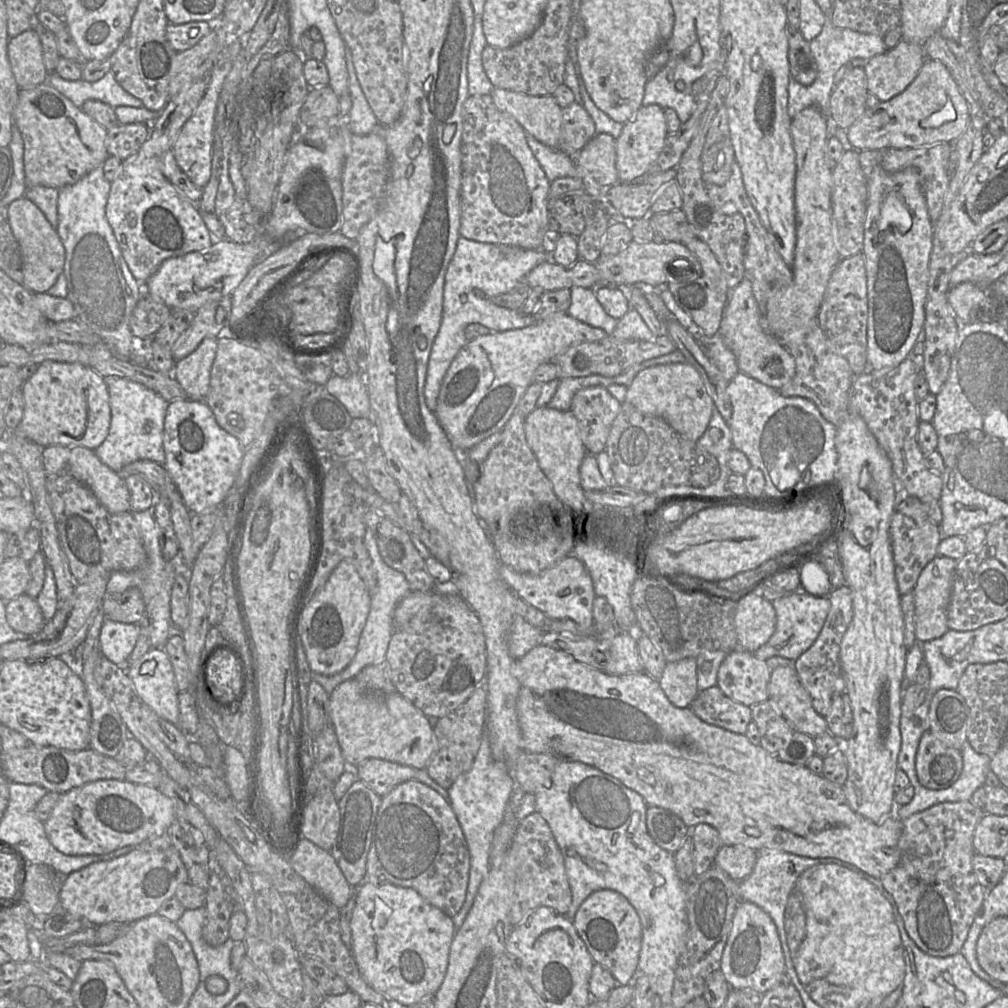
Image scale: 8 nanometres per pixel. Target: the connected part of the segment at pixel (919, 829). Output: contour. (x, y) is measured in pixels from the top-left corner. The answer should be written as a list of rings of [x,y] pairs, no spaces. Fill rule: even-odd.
[[[960,801],[939,803],[902,820],[899,862],[880,880],[896,903],[908,936],[920,950],[930,956],[946,957],[960,952],[990,890],[978,882],[972,867],[972,858],[976,853],[973,846],[974,832],[984,815],[985,811],[971,801]]]

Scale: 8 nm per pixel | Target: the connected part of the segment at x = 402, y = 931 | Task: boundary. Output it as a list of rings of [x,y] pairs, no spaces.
[[[362,882],[357,886],[350,927],[352,955],[362,977],[373,989],[405,1005],[414,1004],[424,996],[434,996],[444,980],[456,932],[450,916],[425,901],[413,888]]]

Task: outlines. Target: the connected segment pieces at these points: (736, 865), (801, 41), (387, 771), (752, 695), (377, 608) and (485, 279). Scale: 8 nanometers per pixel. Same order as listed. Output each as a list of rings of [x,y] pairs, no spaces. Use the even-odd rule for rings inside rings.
[[[722,845],[715,856],[714,865],[735,881],[741,882],[753,871],[757,852],[742,845]]]
[[[789,24],[786,28],[788,39],[788,61],[793,79],[804,86],[811,85],[818,75],[818,69],[807,41],[799,29]]]
[[[370,758],[357,765],[358,777],[380,797],[387,795],[399,784],[418,780],[437,791],[450,803],[447,789],[441,787],[426,769],[413,768],[379,758]]]
[[[738,648],[721,663],[716,686],[733,701],[752,707],[768,700],[771,671],[765,661]]]
[[[369,528],[365,532],[364,545],[377,575],[376,592],[371,596],[370,612],[360,635],[357,652],[351,663],[342,672],[335,675],[313,673],[313,680],[323,686],[329,695],[340,683],[355,678],[363,668],[373,664],[380,664],[386,660],[386,653],[394,632],[394,610],[399,601],[410,592],[405,576],[384,562],[374,535]]]
[[[462,236],[457,241],[455,253],[448,265],[443,290],[443,313],[439,331],[434,339],[426,371],[424,397],[428,409],[435,412],[437,398],[443,378],[453,359],[460,349],[469,341],[465,337],[465,328],[469,324],[480,324],[490,331],[507,331],[521,329],[534,324],[536,321],[531,315],[525,315],[519,310],[500,307],[493,302],[493,298],[512,290],[519,282],[525,281],[527,274],[540,263],[550,259],[550,255],[541,249],[529,250],[516,246],[478,242]]]

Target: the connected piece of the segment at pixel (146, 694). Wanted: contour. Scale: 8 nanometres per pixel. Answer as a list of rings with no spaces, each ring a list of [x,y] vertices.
[[[151,648],[128,666],[127,676],[142,703],[179,726],[178,691],[172,663],[163,648]]]

